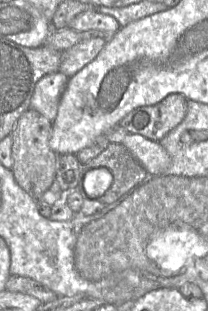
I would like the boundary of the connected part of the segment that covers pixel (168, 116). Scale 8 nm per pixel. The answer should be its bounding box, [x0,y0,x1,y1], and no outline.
[119,94,187,141]

